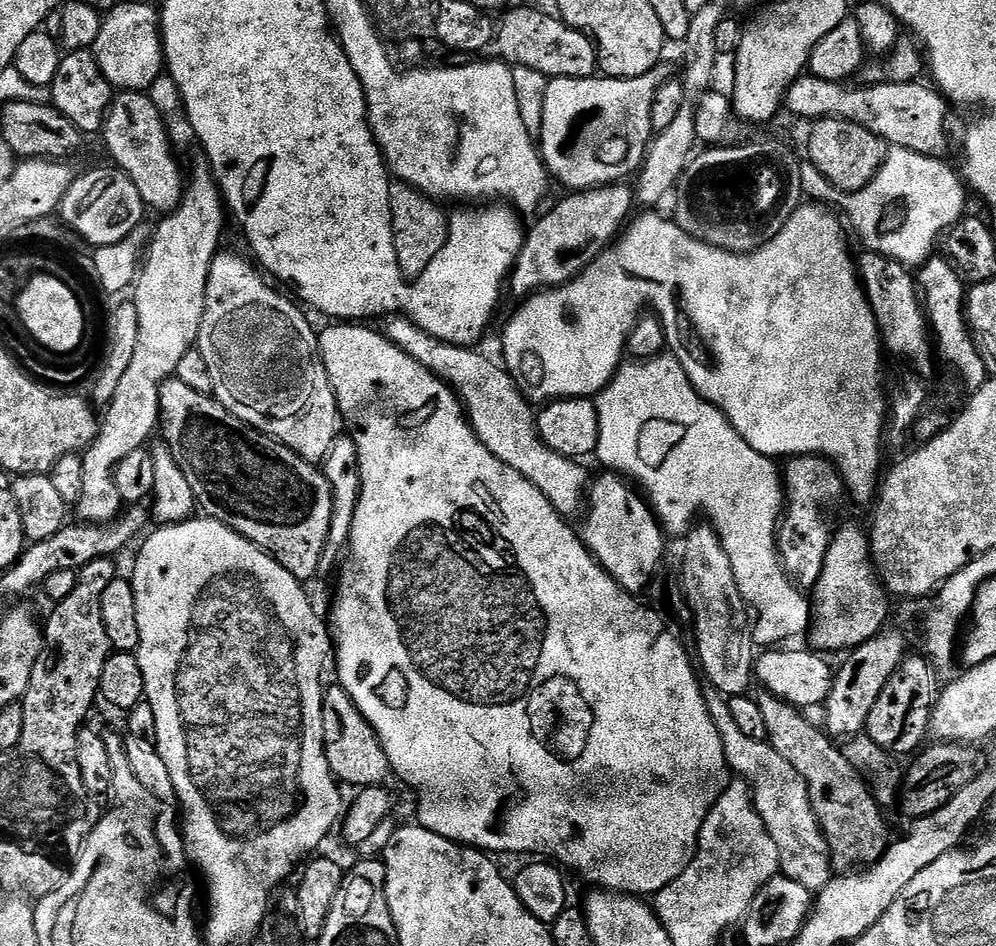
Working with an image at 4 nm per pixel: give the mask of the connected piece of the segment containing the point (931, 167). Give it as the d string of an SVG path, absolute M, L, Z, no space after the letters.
M889 147L874 178L862 190L851 193L847 223L856 227L865 249L889 256L909 266L919 266L933 255L936 239L965 215L963 179L943 159L912 148Z

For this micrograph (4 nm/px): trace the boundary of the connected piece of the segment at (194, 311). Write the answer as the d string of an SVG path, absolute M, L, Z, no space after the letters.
M201 162L193 170L187 181L184 197L180 199L177 208L163 217L164 221L156 228L152 236L152 245L148 248L148 257L144 260L144 269L138 272L134 280L136 297L134 303L138 310L138 346L134 348L134 359L126 366L126 374L122 374L122 382L118 382L118 390L114 390L112 399L107 401L108 413L103 413L100 420L100 433L93 444L89 444L83 453L84 482L78 495L80 501L79 519L84 522L103 522L115 520L122 511L122 501L116 485L116 466L130 450L145 447L152 436L152 431L158 428L160 419L160 388L164 381L175 373L178 362L186 358L189 350L197 347L201 339L200 327L204 317L204 303L208 289L208 275L212 259L221 251L220 235L224 232L224 212L226 216L226 201L221 193L220 185L212 174L207 163Z

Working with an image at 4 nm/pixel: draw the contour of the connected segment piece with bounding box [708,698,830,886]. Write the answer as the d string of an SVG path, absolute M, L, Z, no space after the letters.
M715 699L708 700L708 708L720 731L726 762L741 781L748 781L752 787L755 809L777 843L783 875L792 876L809 886L823 885L830 876L828 839L820 829L816 811L812 809L808 783L802 778L802 774L798 774L798 770L794 770L794 766L790 766L790 762L786 762L786 758L782 758L782 754L778 754L778 750L772 748L771 743L763 739L755 740L748 733L751 731L742 727L741 721L733 716L727 699Z

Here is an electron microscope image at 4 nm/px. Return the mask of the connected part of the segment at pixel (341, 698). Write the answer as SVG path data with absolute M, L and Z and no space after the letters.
M339 686L324 693L324 749L332 775L341 785L356 784L357 789L380 786L390 776L390 765L384 744L370 722L358 710L348 691Z

